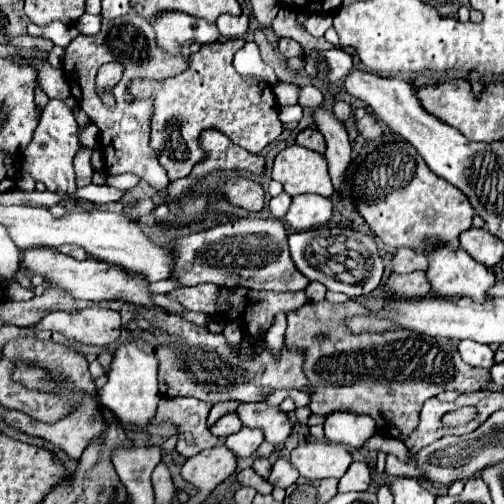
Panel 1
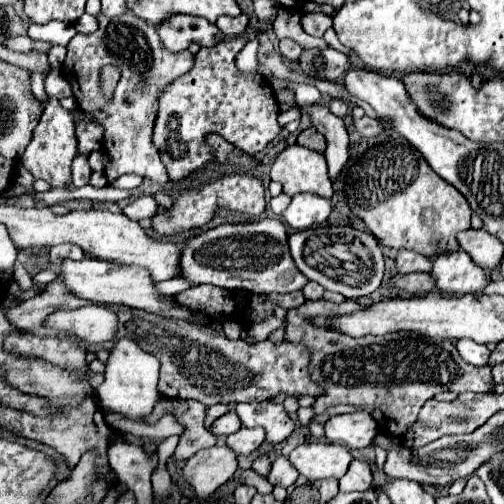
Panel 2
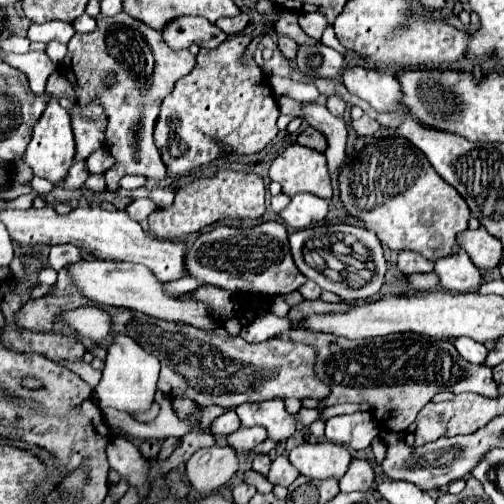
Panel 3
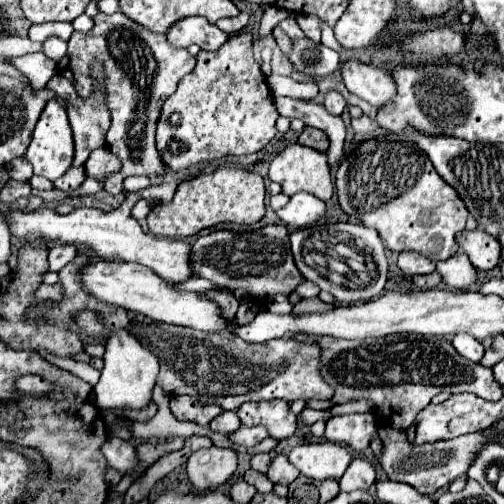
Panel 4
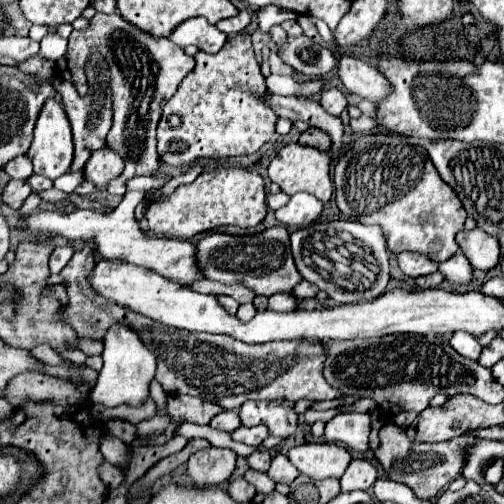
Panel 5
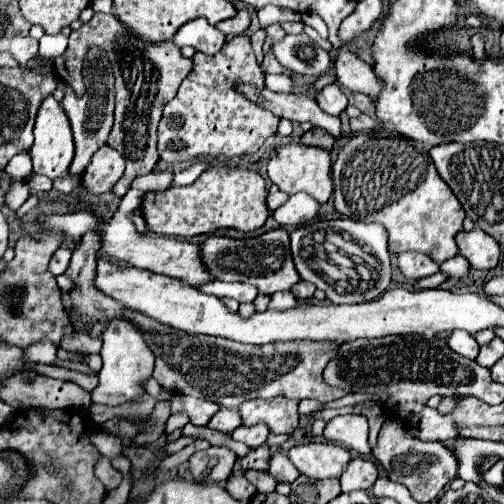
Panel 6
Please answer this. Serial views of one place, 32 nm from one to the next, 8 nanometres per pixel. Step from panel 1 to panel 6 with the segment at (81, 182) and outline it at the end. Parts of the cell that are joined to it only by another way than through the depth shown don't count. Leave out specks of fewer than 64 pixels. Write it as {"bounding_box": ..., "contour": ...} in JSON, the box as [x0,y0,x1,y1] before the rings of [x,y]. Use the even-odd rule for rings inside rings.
{"bounding_box":[54,174,82,194],"contour":[[[68,174],[68,176],[64,176],[64,178],[56,178],[56,180],[54,180],[54,188],[60,190],[60,192],[64,192],[64,194],[70,194],[74,188],[80,186],[80,180],[82,180],[82,176],[72,176],[72,174]]]}

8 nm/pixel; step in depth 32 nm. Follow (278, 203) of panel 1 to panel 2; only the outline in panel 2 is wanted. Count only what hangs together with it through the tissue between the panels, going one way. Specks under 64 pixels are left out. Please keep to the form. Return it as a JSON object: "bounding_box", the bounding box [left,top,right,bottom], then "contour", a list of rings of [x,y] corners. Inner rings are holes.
{"bounding_box":[270,192,292,216],"contour":[[[282,192],[280,196],[276,196],[276,198],[272,198],[272,200],[270,200],[270,208],[272,208],[272,212],[274,212],[276,216],[282,216],[284,210],[288,208],[290,200],[292,200],[292,198],[290,198],[288,194],[284,194],[284,192]]]}

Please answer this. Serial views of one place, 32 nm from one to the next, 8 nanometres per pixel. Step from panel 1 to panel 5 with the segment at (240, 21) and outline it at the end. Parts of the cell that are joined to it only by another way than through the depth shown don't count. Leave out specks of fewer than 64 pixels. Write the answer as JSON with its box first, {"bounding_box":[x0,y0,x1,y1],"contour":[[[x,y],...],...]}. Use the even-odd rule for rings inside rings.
{"bounding_box":[216,10,250,36],"contour":[[[242,10],[242,12],[240,12],[238,16],[234,16],[234,18],[220,20],[216,26],[218,26],[218,30],[222,30],[224,34],[234,36],[234,34],[240,34],[248,24],[250,24],[250,14],[248,14],[246,10]]]}

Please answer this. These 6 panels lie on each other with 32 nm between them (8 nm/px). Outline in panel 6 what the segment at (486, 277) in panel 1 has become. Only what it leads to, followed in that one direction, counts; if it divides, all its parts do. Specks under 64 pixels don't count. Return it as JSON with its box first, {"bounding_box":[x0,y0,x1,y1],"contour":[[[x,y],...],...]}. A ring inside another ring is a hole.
{"bounding_box":[440,254,470,280],"contour":[[[456,254],[454,258],[442,262],[442,264],[440,264],[440,270],[442,270],[444,274],[448,274],[448,278],[452,278],[452,280],[464,280],[464,278],[468,278],[470,264],[468,264],[468,260],[464,260],[464,256]]]}

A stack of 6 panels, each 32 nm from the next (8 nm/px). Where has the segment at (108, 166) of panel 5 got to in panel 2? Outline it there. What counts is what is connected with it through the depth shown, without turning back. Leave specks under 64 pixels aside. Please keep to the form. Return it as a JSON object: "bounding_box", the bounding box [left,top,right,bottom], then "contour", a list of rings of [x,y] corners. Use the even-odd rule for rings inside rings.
{"bounding_box":[90,150,108,172],"contour":[[[96,150],[96,152],[92,152],[90,154],[90,168],[94,170],[94,172],[102,172],[104,168],[106,168],[106,164],[108,164],[108,158],[106,158],[106,154],[104,152],[100,152],[100,150]]]}

